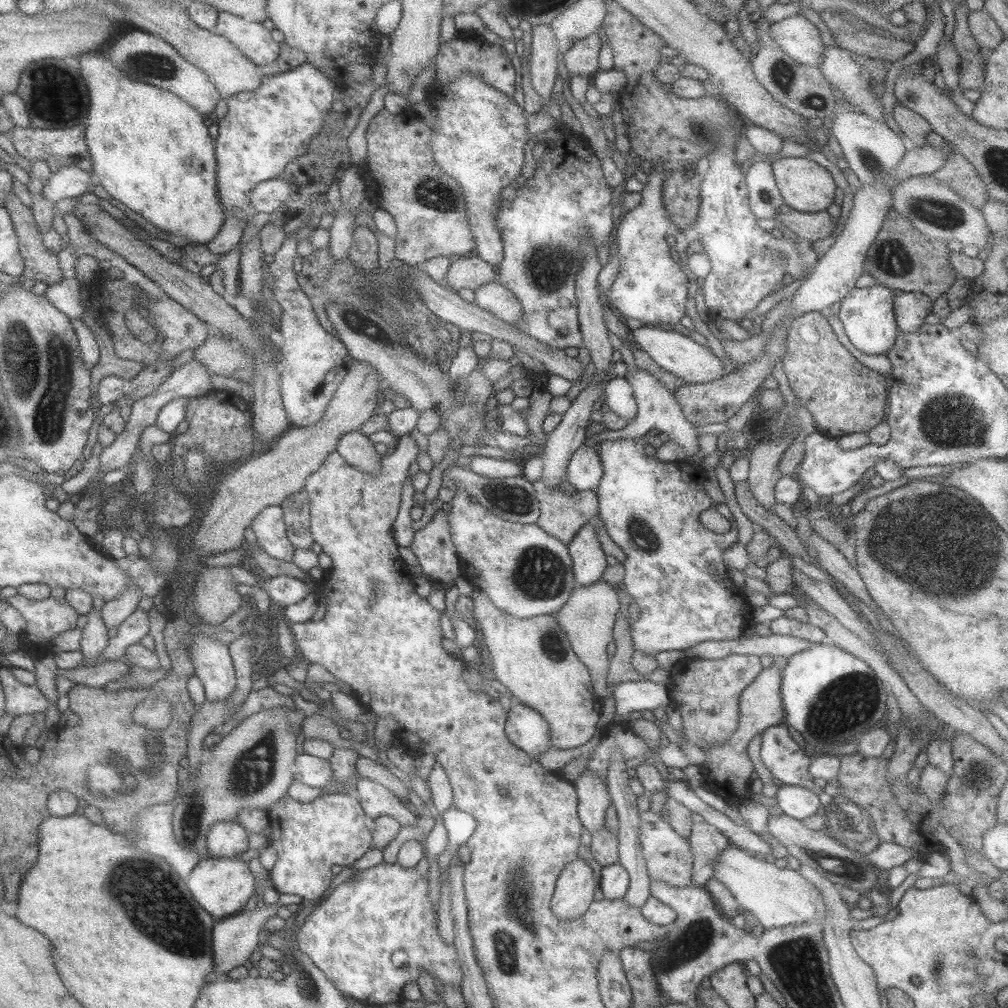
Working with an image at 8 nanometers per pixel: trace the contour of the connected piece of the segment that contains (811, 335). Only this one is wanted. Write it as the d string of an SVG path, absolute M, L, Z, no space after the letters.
M821 311L805 312L790 321L787 330L787 350L784 354L784 370L791 389L799 403L814 417L819 433L836 438L854 432L870 432L879 422L886 420L888 404L888 378L858 361L852 353L838 341L832 331L825 313Z

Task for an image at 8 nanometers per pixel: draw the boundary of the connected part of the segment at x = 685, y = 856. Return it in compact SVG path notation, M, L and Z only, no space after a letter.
M641 811L639 837L643 844L644 858L646 859L648 874L652 881L663 880L672 886L685 887L691 884L693 869L693 855L688 839L678 835L670 823L658 814L651 811Z

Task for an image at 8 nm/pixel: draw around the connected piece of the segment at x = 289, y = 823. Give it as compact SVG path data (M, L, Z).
M324 793L312 802L298 802L287 794L279 798L266 810L270 819L272 838L268 845L275 848L278 859L269 870L274 888L284 894L297 894L308 902L316 902L329 887L333 875L330 868L334 864L346 867L362 858L368 850L374 847L373 836L368 829L365 812L354 793Z

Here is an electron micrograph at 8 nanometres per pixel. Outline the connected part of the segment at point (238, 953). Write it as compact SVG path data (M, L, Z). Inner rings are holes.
M278 903L265 908L238 913L230 917L226 917L220 922L216 922L213 926L213 971L205 978L205 982L213 983L219 980L222 974L229 973L233 968L243 965L246 960L250 959L252 952L260 948L259 934L264 923L272 916L277 916L277 910L282 907Z

